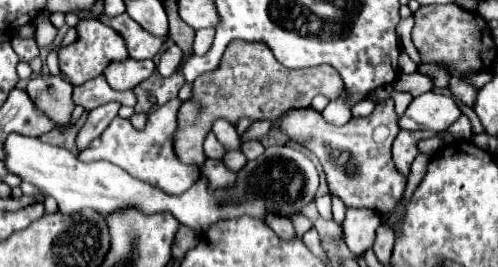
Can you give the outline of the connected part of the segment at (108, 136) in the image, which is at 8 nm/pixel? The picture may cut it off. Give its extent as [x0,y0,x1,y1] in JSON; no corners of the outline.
[79,99,199,195]

